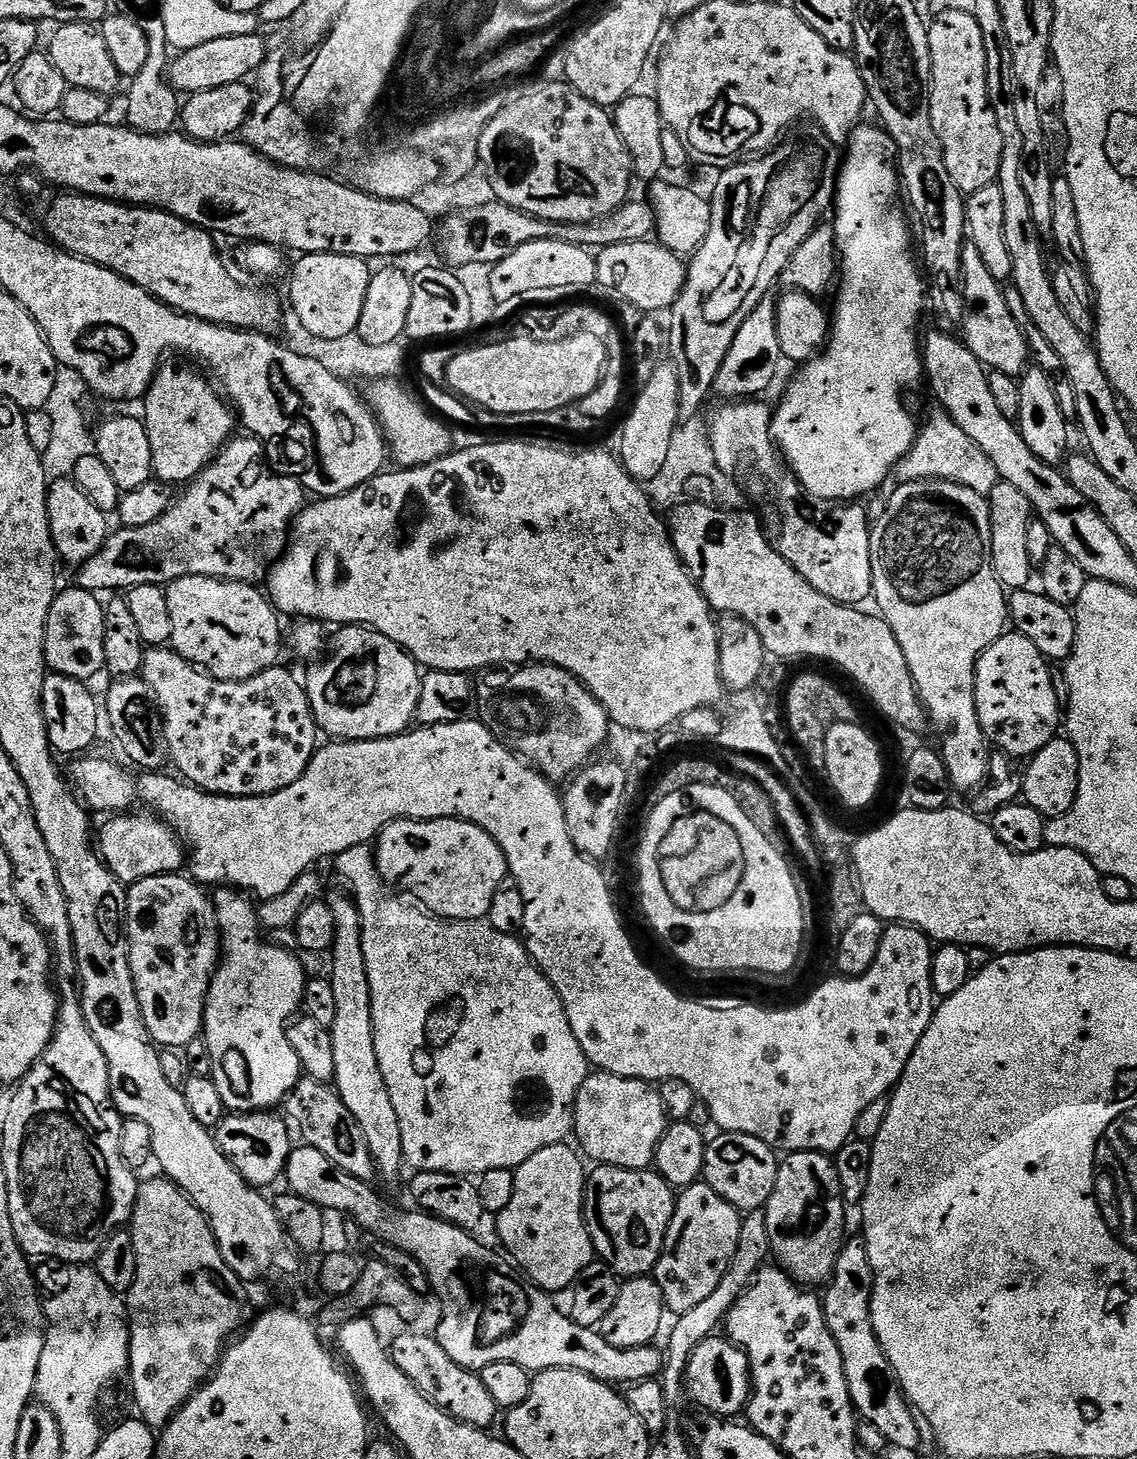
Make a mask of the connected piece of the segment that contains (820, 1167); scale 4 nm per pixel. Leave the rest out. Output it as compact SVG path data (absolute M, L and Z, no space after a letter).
M794 1152L779 1161L774 1194L770 1194L764 1217L775 1263L801 1286L823 1285L832 1275L836 1256L844 1247L842 1186L838 1186L835 1159L822 1152Z

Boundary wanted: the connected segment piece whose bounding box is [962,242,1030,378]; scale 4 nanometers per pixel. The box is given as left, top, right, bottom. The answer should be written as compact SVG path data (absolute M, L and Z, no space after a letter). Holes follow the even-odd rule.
M971 242L964 246L964 270L962 273L962 291L964 293L964 319L962 321L962 339L968 349L984 363L985 368L993 372L1021 377L1030 367L1030 349L1024 329L1014 322L1010 306L1006 306L1004 288L1001 281L986 270L982 254ZM1029 360L1029 361L1028 361Z

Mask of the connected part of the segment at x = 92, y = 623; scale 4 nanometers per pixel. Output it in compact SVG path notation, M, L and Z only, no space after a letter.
M79 586L57 593L44 631L44 661L55 675L85 682L105 669L104 604L95 593Z

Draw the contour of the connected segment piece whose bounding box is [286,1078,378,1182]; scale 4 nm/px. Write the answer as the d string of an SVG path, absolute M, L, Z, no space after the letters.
M301 1078L287 1098L287 1108L287 1119L295 1127L296 1124L300 1127L300 1132L304 1135L303 1143L307 1147L322 1150L322 1154L326 1154L330 1162L342 1166L342 1170L346 1170L346 1174L354 1174L354 1178L369 1182L377 1179L376 1163L370 1152L370 1146L366 1146L366 1133L363 1132L358 1118L350 1114L346 1102L342 1102L342 1098L331 1083Z

